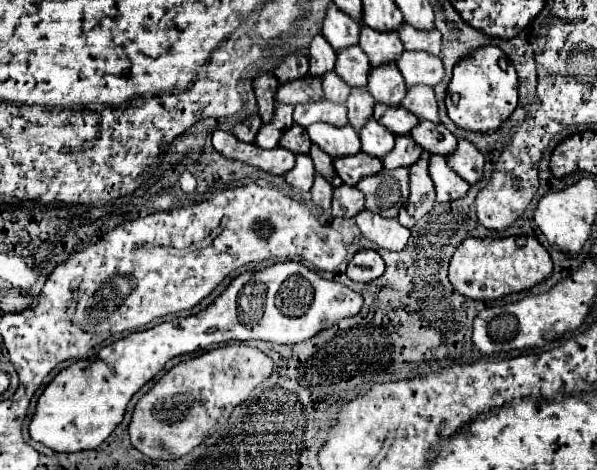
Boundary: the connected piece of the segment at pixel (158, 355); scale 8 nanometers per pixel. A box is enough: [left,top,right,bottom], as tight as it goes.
[28,263,362,453]

